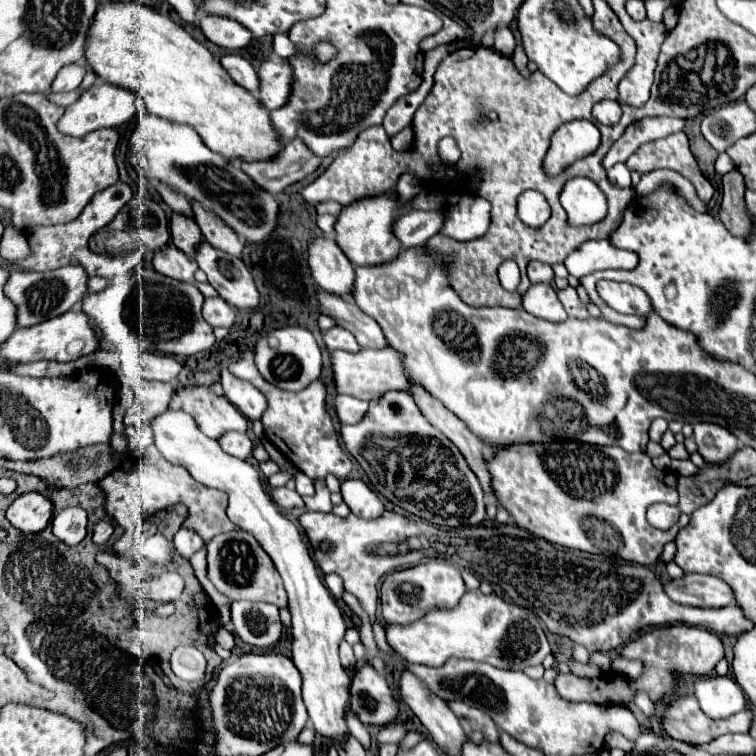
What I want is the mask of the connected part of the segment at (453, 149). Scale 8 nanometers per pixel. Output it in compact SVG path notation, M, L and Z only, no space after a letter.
M445 137L439 141L439 155L443 157L443 161L449 161L449 163L455 163L459 157L461 157L461 151L459 151L459 145L455 139L451 137Z

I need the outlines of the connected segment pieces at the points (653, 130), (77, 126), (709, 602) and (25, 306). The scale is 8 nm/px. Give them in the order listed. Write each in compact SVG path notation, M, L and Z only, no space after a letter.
M643 117L631 123L625 133L611 145L609 153L603 159L603 167L611 169L615 163L627 161L643 143L683 131L683 127L685 119L679 117Z
M97 83L65 109L63 117L57 121L57 127L63 135L71 135L71 137L89 135L91 131L97 131L97 129L115 129L133 119L135 103L137 103L137 95L133 95L131 91L119 89L109 83Z
M685 573L663 585L669 599L691 607L727 607L733 603L733 593L727 583L713 575Z
M67 265L53 271L43 271L43 273L31 273L31 271L11 273L5 285L5 293L17 305L19 327L31 327L45 319L53 319L69 311L75 303L79 303L87 295L87 279L89 275L83 271L83 267L77 267L77 265Z

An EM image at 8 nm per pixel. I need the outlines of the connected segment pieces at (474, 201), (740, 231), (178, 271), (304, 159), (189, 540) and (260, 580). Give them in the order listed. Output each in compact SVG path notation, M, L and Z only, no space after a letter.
M463 194L457 205L447 208L440 233L457 241L471 241L487 231L491 205L478 195L470 195Z
M737 169L725 175L725 193L717 211L719 221L733 233L733 235L747 235L751 229L751 219L743 201L745 183Z
M175 245L159 249L153 255L153 267L155 267L155 271L159 271L161 275L167 275L171 279L179 279L179 281L185 281L185 283L195 283L193 273L197 269L197 263L189 255L179 251Z
M299 139L285 143L279 155L265 161L243 163L241 171L249 175L249 179L259 185L263 191L271 191L271 195L281 193L285 187L299 183L309 173L313 173L321 165L321 157L313 155Z
M179 529L175 539L173 539L173 547L177 551L177 555L181 555L183 559L191 559L199 549L205 547L205 541L195 533L195 531L189 531L189 529Z
M229 531L213 537L207 543L207 579L219 593L229 599L229 605L217 609L221 627L227 627L227 623L231 623L231 605L235 601L265 601L277 605L279 609L287 609L287 593L283 589L281 575L275 571L271 557L247 531Z

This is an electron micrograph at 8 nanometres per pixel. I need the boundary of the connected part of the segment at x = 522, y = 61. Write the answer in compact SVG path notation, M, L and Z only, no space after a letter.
M517 43L517 45L515 45L515 53L513 53L513 63L517 65L517 69L519 69L525 77L529 77L529 73L531 73L531 71L527 69L527 61L529 61L529 59L527 59L527 55L525 55L525 51L523 51L523 45Z

